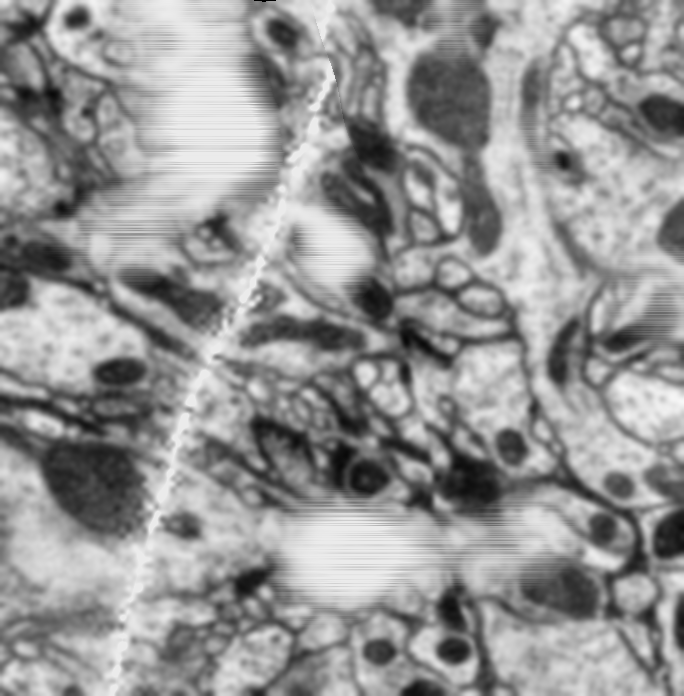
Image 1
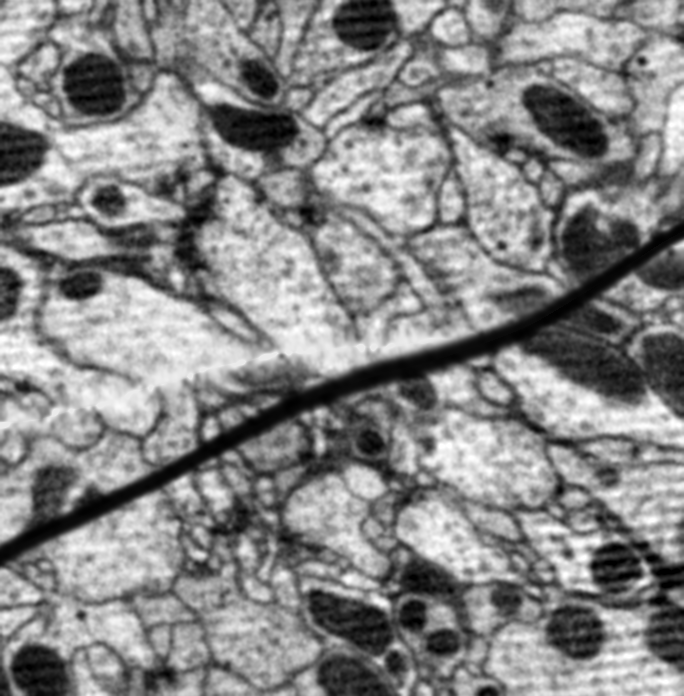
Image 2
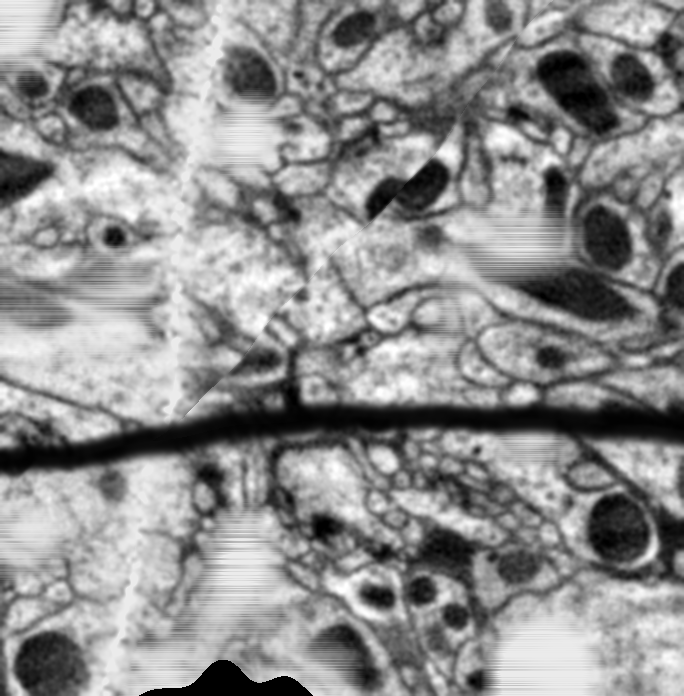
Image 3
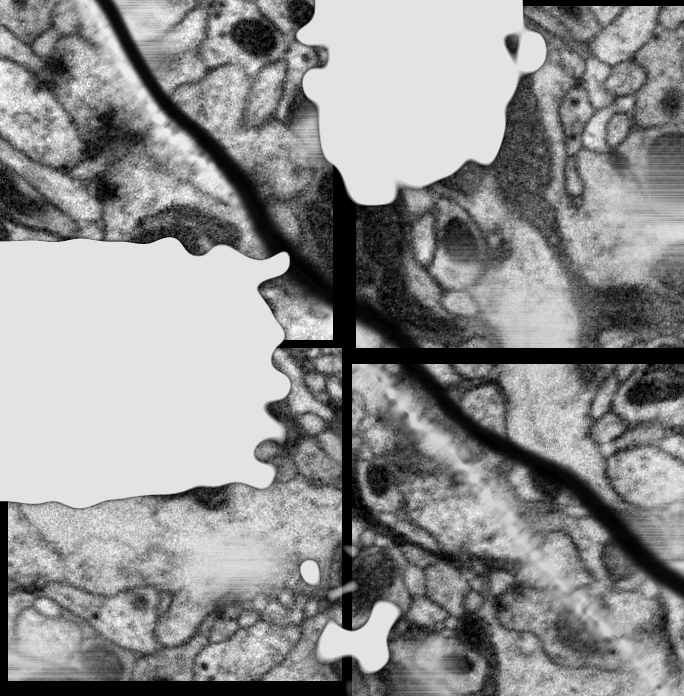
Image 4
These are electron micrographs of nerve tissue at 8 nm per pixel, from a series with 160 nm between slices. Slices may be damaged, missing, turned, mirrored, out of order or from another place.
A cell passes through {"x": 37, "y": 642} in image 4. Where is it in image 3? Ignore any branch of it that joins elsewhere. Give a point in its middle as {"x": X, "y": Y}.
{"x": 20, "y": 615}

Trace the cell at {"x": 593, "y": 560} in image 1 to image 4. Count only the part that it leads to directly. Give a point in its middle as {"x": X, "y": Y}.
{"x": 559, "y": 550}

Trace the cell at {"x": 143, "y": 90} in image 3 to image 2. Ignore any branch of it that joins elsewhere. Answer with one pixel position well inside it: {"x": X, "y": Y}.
{"x": 129, "y": 31}

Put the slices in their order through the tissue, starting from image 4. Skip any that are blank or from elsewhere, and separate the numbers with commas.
4, 1, 3, 2

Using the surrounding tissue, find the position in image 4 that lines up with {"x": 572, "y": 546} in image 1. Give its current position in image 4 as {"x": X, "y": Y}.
{"x": 582, "y": 570}

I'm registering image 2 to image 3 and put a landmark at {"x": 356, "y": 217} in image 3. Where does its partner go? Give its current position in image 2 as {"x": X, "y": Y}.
{"x": 364, "y": 214}

